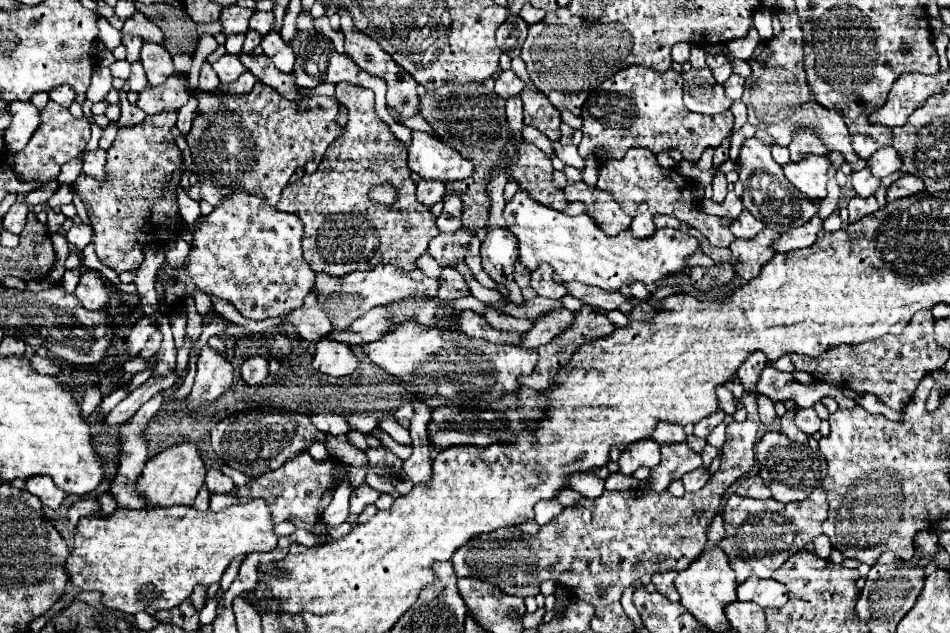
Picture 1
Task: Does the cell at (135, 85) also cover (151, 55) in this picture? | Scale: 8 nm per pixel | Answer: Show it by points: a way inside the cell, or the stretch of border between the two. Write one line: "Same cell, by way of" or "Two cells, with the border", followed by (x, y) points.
Two cells, with the border (139, 61), (142, 63), (142, 66), (144, 67), (146, 78), (149, 85)

